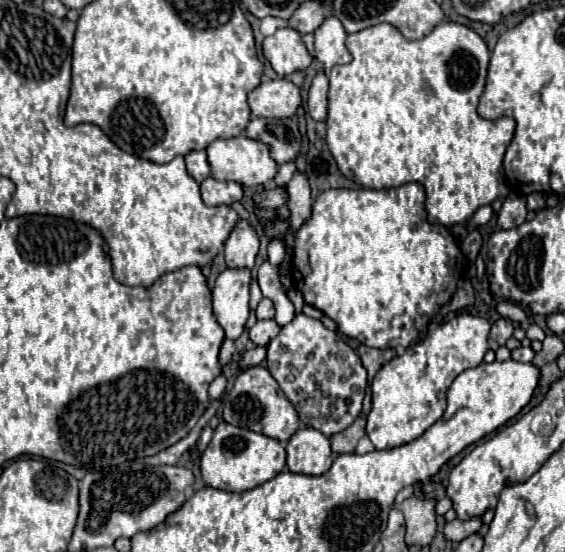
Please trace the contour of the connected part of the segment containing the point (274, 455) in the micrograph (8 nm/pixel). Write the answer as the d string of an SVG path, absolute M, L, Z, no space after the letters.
M224 421L214 429L212 441L208 443L200 459L202 481L214 489L224 491L254 489L264 481L272 479L274 475L278 475L284 467L286 467L286 449L280 441L254 433L250 429L228 425Z

